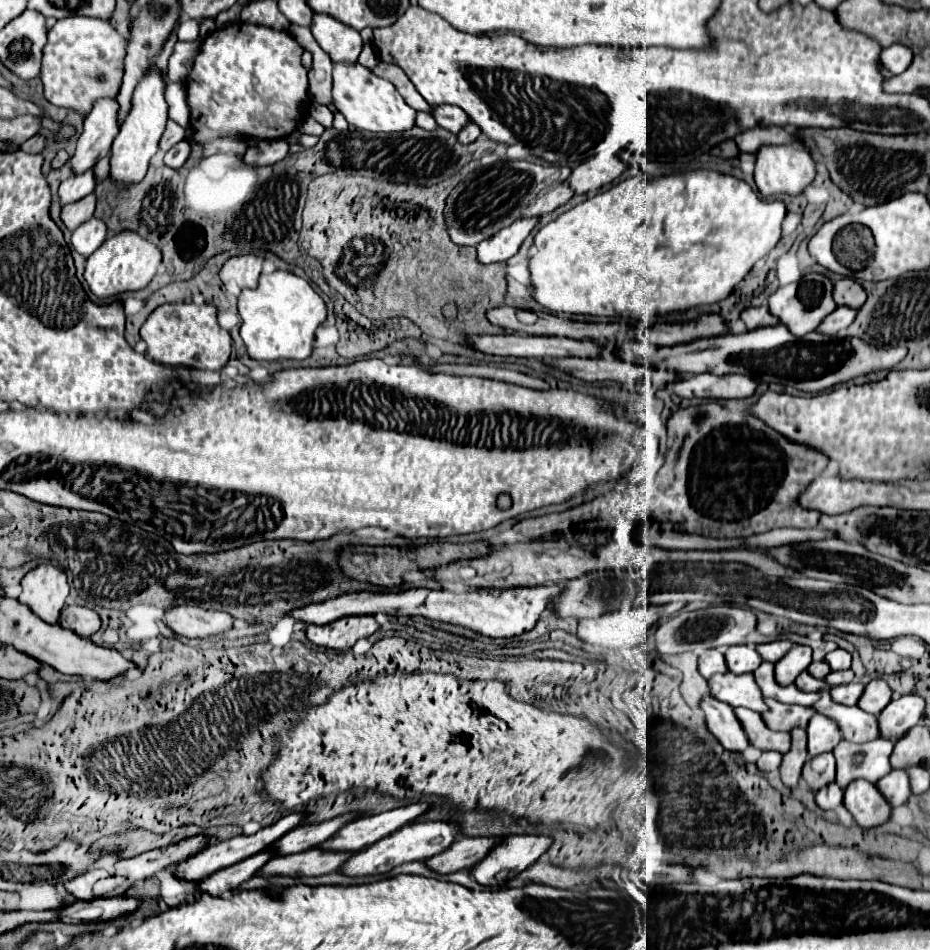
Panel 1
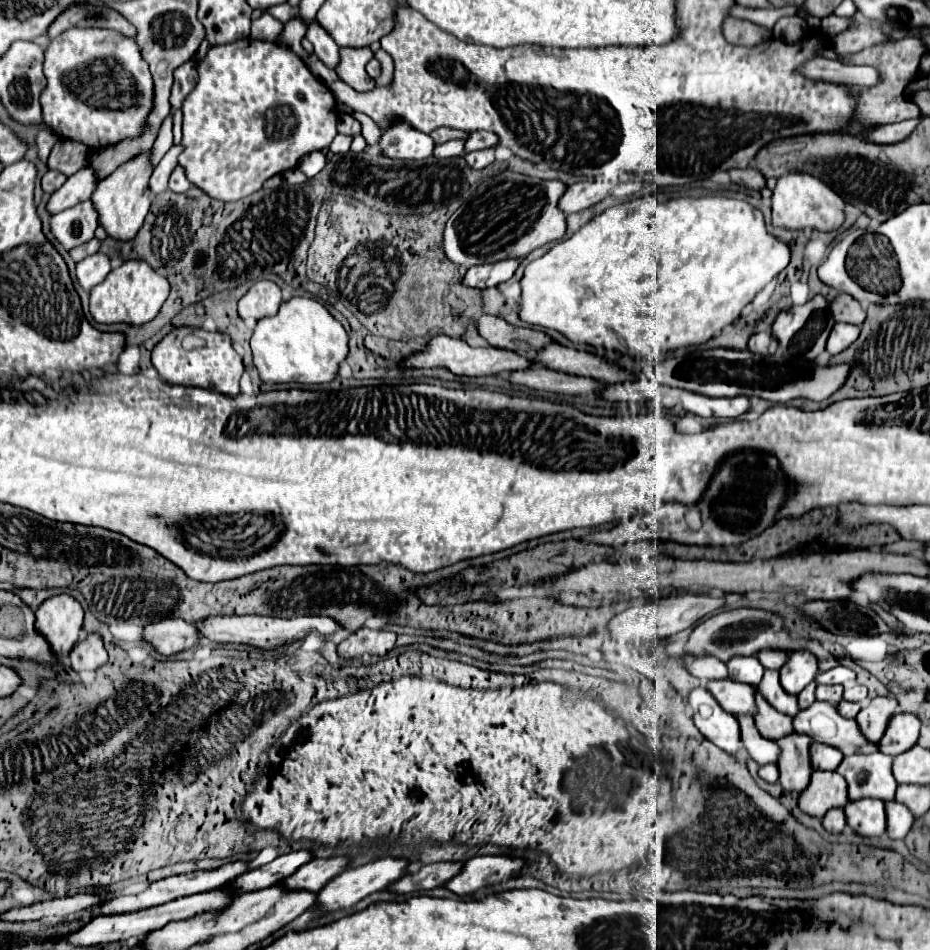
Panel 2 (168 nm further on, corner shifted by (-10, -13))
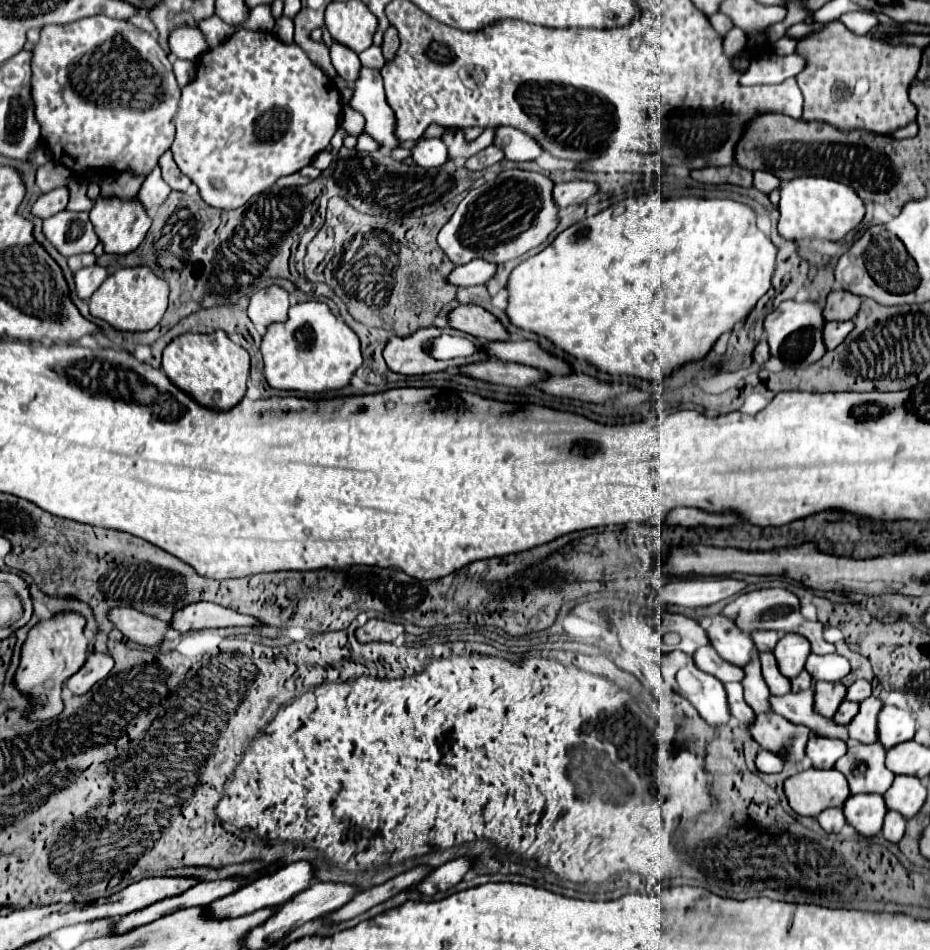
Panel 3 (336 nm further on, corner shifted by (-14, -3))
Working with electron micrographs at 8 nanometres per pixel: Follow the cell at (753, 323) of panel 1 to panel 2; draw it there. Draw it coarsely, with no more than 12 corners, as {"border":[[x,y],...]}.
{"border":[[759,332],[749,340],[749,352],[757,356],[773,356],[775,338]]}

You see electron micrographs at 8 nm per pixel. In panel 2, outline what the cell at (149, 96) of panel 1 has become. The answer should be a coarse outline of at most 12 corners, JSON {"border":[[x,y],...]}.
{"border":[[149,152],[91,194],[99,226],[129,242],[149,212]]}

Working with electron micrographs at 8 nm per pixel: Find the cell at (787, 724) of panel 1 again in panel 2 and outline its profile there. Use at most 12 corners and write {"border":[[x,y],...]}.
{"border":[[755,688],[755,726],[763,738],[793,732],[791,718],[777,712]]}

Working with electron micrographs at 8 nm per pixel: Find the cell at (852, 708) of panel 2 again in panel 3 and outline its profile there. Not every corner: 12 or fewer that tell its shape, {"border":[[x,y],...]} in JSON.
{"border":[[843,700],[835,722],[849,724],[859,712],[857,702]]}

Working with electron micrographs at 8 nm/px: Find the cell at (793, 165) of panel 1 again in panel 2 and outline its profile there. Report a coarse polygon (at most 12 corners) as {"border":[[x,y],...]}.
{"border":[[809,174],[773,190],[773,226],[833,232],[843,200]]}

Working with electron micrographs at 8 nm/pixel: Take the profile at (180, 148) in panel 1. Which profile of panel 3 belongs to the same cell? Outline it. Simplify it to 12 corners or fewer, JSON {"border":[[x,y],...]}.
{"border":[[171,150],[159,158],[163,180],[185,192],[191,180],[179,172]]}

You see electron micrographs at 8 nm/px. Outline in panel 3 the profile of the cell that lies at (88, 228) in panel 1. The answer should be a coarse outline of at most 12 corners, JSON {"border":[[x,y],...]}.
{"border":[[99,264],[75,272],[79,298],[89,300],[105,278]]}

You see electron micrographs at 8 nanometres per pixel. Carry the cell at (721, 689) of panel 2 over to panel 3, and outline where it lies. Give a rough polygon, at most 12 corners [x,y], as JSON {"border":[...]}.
{"border":[[711,646],[693,660],[723,684],[741,682],[743,668],[725,662]]}

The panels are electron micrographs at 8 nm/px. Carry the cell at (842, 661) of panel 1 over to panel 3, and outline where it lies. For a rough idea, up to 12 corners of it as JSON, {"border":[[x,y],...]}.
{"border":[[811,654],[805,670],[813,680],[837,682],[851,672],[839,654]]}

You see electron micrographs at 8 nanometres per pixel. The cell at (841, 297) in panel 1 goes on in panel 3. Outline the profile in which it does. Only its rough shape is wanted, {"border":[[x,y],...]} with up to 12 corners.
{"border":[[837,288],[829,292],[825,320],[853,320],[861,298]]}

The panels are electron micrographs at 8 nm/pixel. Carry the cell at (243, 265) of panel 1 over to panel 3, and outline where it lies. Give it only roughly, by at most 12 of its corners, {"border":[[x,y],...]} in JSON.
{"border":[[271,284],[249,298],[247,314],[259,330],[285,322],[287,292]]}

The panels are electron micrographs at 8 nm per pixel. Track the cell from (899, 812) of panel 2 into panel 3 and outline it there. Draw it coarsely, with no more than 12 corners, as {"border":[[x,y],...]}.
{"border":[[889,810],[883,834],[889,842],[899,842],[905,834],[907,820]]}

